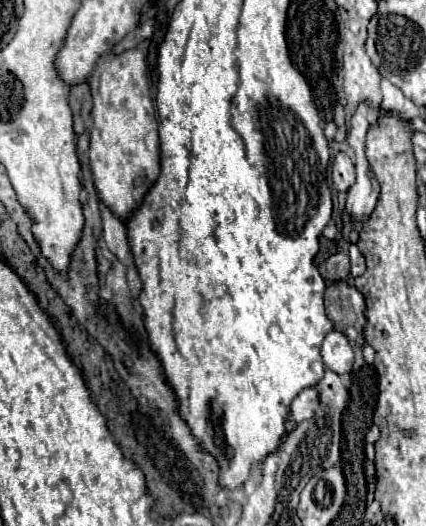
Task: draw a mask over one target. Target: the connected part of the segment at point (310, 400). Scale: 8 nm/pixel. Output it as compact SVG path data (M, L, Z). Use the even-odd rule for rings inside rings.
M304 388L290 406L290 420L294 424L302 420L310 420L318 406L320 406L320 392L316 388Z

